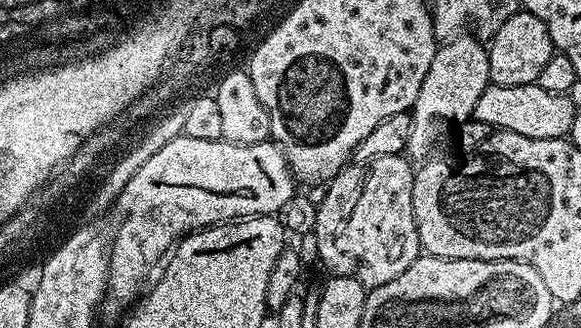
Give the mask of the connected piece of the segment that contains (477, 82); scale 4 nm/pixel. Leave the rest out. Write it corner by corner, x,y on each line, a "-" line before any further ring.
469,33
453,36
444,45
438,46
435,61
423,77
423,86
419,88
419,97
411,112
411,134
407,136
404,154
413,161
425,161
434,154
433,146
445,134
467,122
475,109
475,101
483,93
489,82
489,52
482,40

